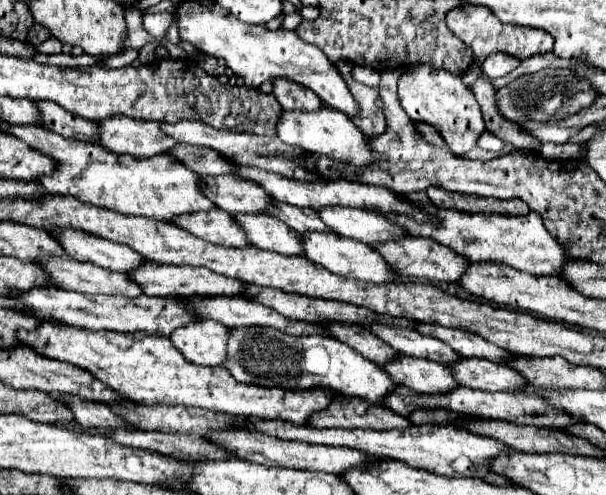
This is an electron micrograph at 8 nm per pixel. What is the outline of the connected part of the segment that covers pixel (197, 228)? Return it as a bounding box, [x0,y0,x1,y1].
[173,208,251,246]

